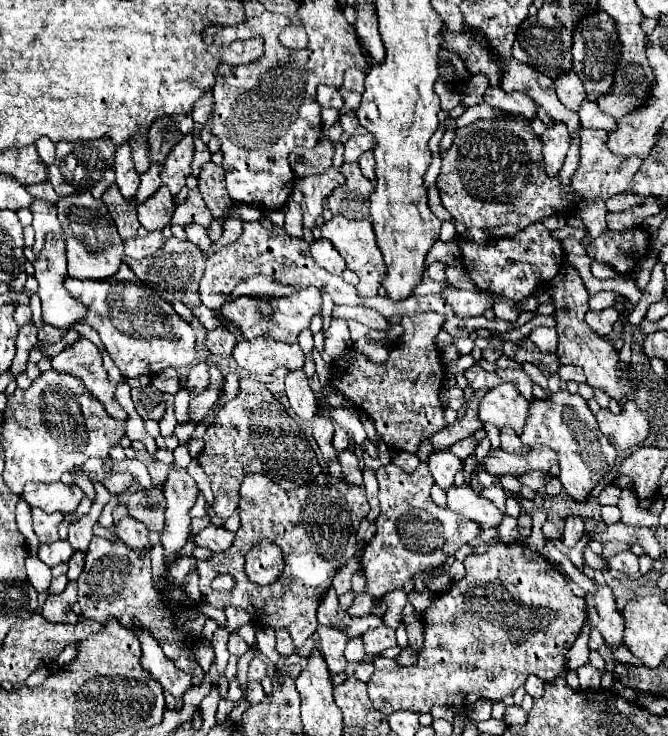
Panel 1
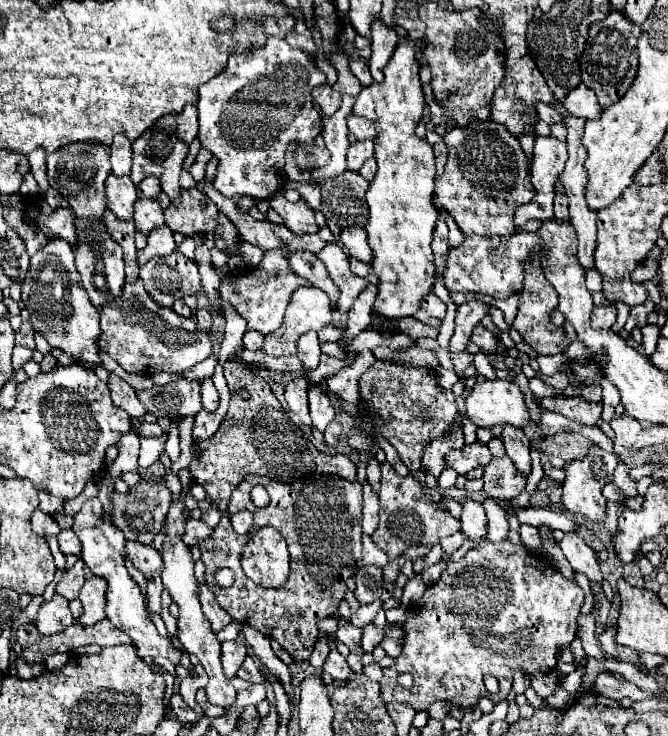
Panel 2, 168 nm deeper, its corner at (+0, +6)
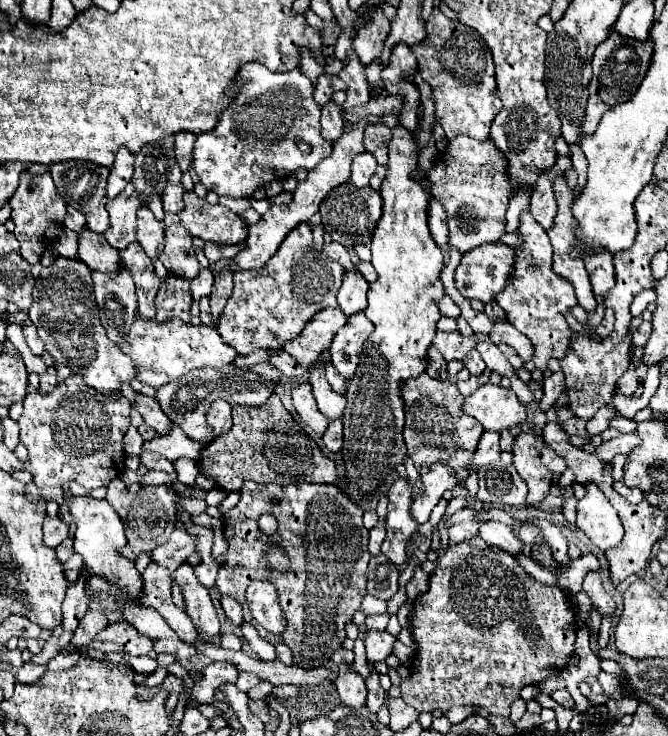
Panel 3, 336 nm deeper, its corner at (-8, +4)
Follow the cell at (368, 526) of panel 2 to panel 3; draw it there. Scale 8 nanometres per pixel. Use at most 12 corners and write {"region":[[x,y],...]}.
{"region":[[384,521],[370,529],[368,549],[372,555],[380,553],[386,537]]}

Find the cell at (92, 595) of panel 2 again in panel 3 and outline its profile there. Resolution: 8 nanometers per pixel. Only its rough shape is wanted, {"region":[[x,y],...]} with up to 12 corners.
{"region":[[88,609],[74,631],[78,649],[88,645],[108,625],[100,609]]}

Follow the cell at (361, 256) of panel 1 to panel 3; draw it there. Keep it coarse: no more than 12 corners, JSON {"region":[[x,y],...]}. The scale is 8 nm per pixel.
{"region":[[364,311],[350,315],[330,345],[342,377],[356,371],[372,323]]}

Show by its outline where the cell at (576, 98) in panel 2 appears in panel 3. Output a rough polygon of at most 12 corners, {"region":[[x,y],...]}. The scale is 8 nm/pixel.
{"region":[[590,95],[582,121],[584,133],[594,133],[602,113],[610,107]]}

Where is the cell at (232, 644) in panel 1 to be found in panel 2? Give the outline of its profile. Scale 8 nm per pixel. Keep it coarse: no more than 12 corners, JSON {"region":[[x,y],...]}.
{"region":[[238,641],[222,643],[224,675],[232,679],[246,647]]}

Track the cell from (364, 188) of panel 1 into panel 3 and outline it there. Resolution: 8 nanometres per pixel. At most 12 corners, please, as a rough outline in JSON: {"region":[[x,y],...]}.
{"region":[[342,183],[320,203],[324,229],[370,245],[382,215],[372,187]]}

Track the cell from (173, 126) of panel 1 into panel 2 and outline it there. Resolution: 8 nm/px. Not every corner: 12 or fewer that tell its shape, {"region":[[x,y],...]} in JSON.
{"region":[[176,117],[132,143],[130,179],[160,177],[176,145]]}

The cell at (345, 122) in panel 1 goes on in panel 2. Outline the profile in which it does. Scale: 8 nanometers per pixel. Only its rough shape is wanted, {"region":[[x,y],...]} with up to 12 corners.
{"region":[[358,115],[348,117],[348,129],[358,141],[376,139],[374,123]]}

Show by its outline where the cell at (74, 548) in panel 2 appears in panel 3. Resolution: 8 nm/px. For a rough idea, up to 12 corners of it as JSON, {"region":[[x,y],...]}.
{"region":[[68,537],[62,545],[56,549],[56,557],[60,563],[74,555],[72,537]]}

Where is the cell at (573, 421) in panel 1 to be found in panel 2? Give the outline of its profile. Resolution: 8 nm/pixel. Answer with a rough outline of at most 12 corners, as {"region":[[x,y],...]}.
{"region":[[616,455],[566,463],[562,503],[592,523],[606,519],[602,487]]}

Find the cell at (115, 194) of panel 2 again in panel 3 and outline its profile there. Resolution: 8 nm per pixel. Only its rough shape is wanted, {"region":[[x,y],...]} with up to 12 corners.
{"region":[[128,187],[108,199],[106,241],[124,249],[136,239],[140,199]]}

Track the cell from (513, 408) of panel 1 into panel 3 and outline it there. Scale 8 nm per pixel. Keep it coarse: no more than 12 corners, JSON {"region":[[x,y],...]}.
{"region":[[486,383],[464,399],[464,411],[486,431],[526,423],[512,389]]}

